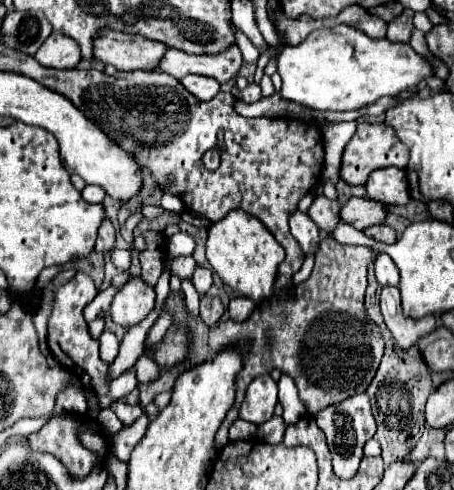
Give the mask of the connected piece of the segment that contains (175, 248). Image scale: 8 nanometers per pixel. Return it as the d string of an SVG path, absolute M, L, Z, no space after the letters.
M176 233L168 239L168 253L172 257L178 257L178 255L186 255L186 253L192 253L194 251L194 239L186 233Z

